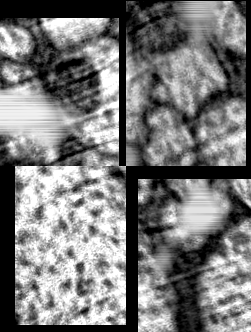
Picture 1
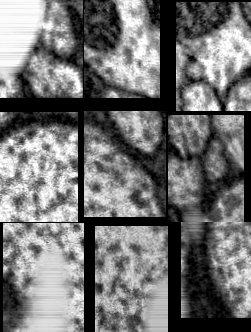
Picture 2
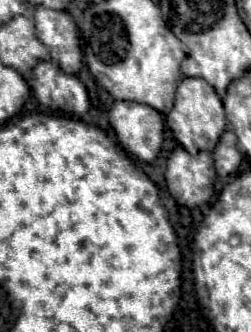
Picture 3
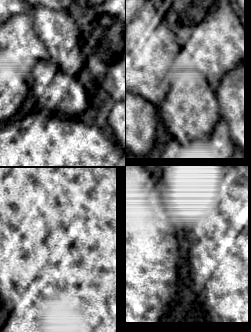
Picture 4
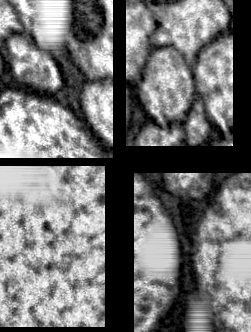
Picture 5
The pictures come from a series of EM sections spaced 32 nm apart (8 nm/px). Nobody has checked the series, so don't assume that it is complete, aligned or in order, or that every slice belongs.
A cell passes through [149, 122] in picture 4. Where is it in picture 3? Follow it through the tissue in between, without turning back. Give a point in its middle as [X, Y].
[140, 128]

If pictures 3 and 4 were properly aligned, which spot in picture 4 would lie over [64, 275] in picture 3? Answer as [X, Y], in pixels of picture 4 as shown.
[54, 277]

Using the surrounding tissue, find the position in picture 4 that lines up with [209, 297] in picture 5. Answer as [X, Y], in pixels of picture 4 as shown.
[206, 291]

